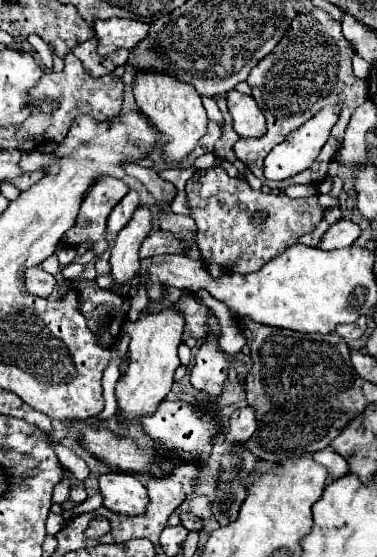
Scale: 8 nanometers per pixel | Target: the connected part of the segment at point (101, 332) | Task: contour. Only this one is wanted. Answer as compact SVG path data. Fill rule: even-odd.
M68 281L58 285L60 297L68 291L76 291L80 313L86 317L90 331L96 333L98 345L110 349L122 331L122 323L126 321L130 309L130 299L100 289L94 281Z

